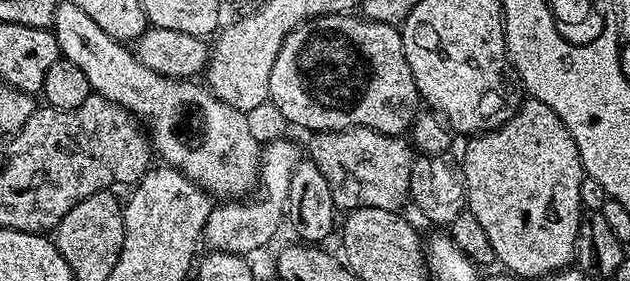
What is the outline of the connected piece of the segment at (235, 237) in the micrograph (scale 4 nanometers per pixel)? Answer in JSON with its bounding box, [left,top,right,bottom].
[202,138,302,255]

